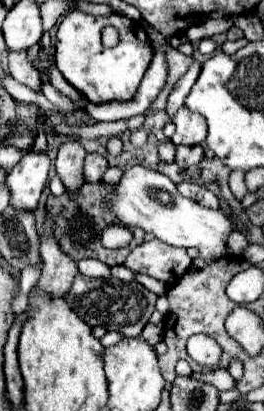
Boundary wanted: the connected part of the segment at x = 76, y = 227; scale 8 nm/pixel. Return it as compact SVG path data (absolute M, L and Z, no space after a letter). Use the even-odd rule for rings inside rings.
M88 183L76 195L64 193L60 197L54 197L54 195L48 197L46 209L54 215L54 235L62 243L62 249L66 251L66 255L70 255L74 261L84 259L84 257L94 257L94 259L106 263L108 267L114 267L114 265L122 265L130 251L130 247L116 249L116 251L106 251L104 247L98 247L98 231L102 231L108 223L114 221L108 207L102 201L102 197L106 193L108 193L108 185L104 185L104 183L90 185Z

